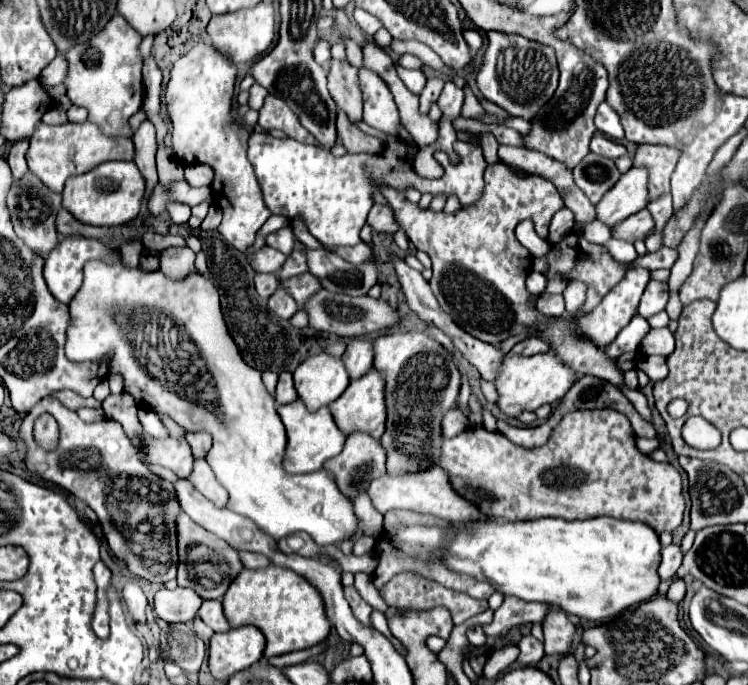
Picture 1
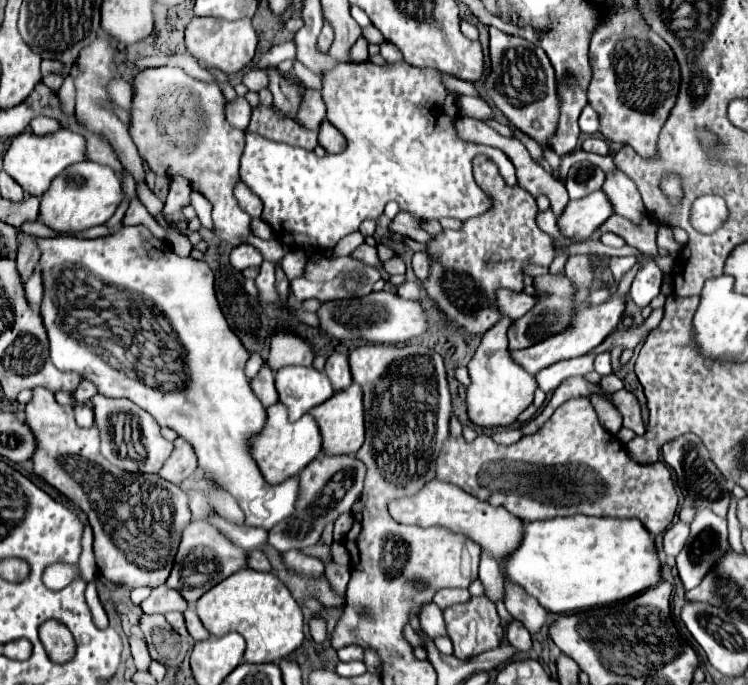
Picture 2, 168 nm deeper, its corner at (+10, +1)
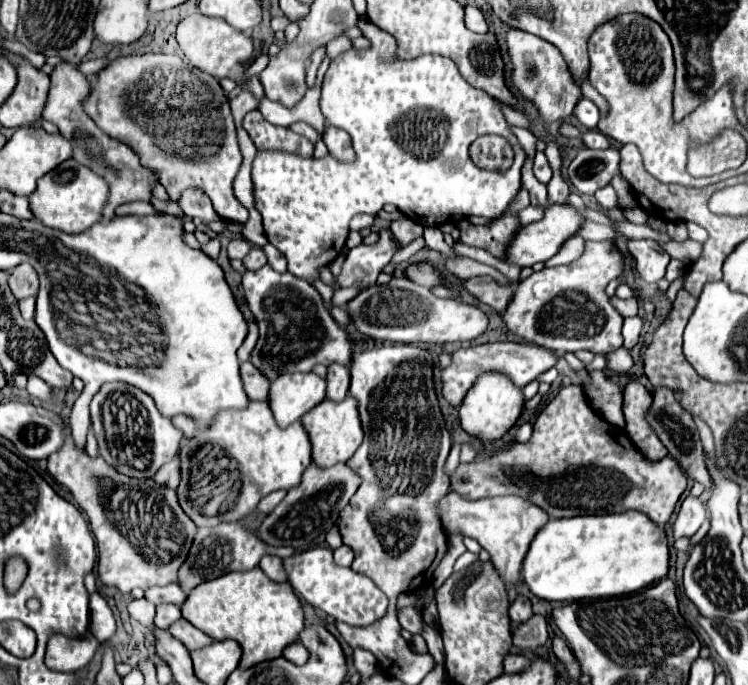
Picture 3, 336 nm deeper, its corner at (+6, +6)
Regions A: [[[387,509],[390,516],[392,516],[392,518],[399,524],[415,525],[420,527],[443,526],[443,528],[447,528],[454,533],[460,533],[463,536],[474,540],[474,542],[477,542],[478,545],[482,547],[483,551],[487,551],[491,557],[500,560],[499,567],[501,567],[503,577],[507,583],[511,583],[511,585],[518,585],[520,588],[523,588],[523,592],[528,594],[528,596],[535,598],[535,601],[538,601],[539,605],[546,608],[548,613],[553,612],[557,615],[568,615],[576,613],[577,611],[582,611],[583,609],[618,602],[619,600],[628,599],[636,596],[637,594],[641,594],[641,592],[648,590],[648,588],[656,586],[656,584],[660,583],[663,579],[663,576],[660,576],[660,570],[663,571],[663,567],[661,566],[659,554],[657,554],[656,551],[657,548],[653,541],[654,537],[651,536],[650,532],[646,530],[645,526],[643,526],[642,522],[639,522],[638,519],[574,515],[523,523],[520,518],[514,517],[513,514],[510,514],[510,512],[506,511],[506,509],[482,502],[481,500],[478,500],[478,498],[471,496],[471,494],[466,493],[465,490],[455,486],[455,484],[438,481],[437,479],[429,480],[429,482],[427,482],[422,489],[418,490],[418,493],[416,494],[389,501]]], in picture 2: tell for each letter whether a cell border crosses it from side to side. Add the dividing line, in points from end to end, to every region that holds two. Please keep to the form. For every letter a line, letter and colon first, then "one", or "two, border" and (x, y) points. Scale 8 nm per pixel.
A: two, border (523, 523), (522, 534), (518, 544), (500, 561)

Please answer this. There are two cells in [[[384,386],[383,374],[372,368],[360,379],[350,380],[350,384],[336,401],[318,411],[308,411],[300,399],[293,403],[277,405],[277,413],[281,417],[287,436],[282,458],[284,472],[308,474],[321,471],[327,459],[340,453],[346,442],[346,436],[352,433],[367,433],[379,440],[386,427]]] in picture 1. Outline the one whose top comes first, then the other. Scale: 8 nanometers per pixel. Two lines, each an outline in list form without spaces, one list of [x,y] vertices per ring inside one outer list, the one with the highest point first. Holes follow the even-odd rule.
[[[373,369],[360,377],[360,379],[350,380],[346,390],[336,401],[328,404],[328,409],[336,426],[344,433],[344,436],[360,432],[371,435],[372,438],[379,440],[386,427],[386,407],[384,397],[384,376]]]
[[[298,399],[293,403],[277,405],[277,413],[281,417],[287,436],[286,449],[282,458],[284,472],[308,474],[321,471],[325,461],[335,457],[343,449],[346,436],[336,426],[328,406],[310,412],[304,406],[304,402]]]

